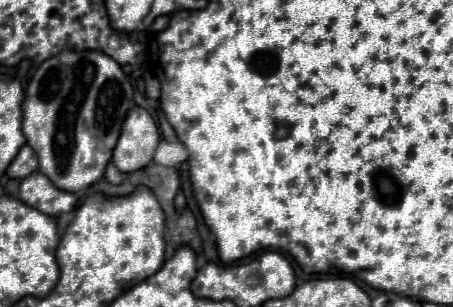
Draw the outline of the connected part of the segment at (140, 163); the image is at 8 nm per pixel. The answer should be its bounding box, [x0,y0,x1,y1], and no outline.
[112,106,160,174]

